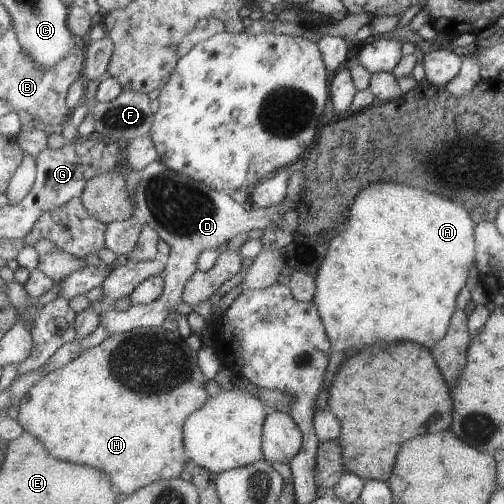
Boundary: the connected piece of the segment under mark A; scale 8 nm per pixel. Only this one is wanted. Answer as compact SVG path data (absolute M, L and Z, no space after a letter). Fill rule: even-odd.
M371 184L364 188L351 207L348 222L333 233L325 260L315 276L317 292L313 301L333 343L332 360L337 362L339 356L343 360L347 349L353 346L419 342L432 349L443 340L458 309L457 296L476 263L476 226L463 206L423 188L405 184Z

